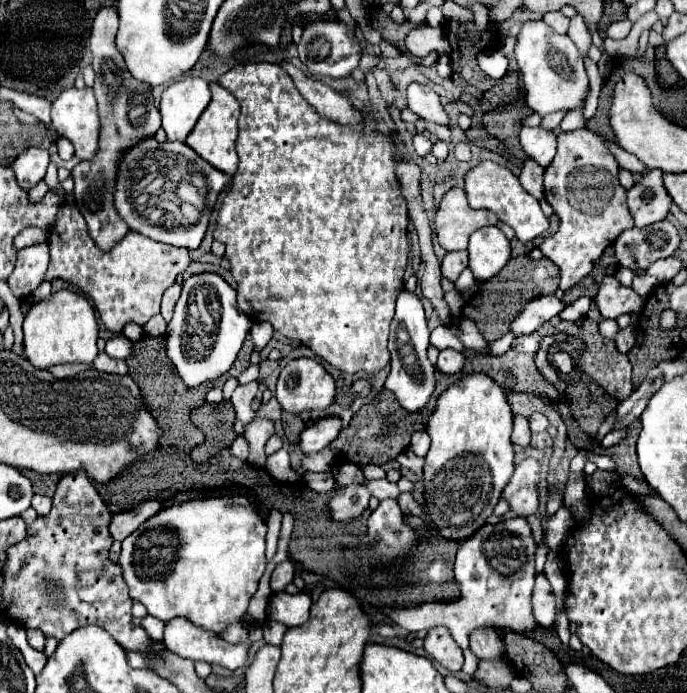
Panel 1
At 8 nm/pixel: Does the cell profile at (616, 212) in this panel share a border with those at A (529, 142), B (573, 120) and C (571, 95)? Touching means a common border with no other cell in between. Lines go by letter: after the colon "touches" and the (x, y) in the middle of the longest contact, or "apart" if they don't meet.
A: touches (555, 152)
B: touches (574, 129)
C: apart

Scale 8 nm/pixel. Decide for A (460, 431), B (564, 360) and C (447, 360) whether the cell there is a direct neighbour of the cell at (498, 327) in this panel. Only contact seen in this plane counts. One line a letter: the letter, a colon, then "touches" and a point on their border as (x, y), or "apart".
A: apart
B: apart
C: apart

